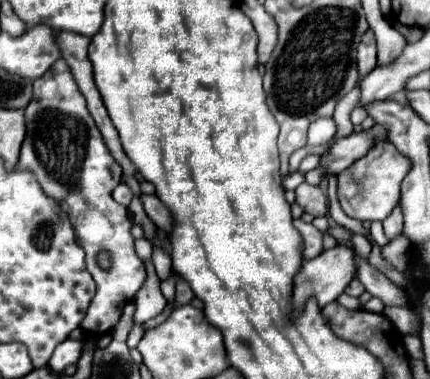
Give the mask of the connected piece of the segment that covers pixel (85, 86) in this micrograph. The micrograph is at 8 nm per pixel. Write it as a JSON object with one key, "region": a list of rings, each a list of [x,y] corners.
{"region":[[[64,31],[64,33],[60,33],[60,37],[58,37],[58,45],[60,45],[60,51],[62,51],[64,61],[66,61],[66,63],[70,65],[70,69],[72,69],[72,75],[74,75],[74,79],[76,79],[76,83],[78,83],[78,87],[80,87],[80,91],[82,91],[82,95],[86,97],[88,111],[90,111],[90,115],[94,117],[96,127],[100,129],[100,133],[102,133],[102,137],[104,137],[106,147],[110,149],[110,153],[112,153],[112,157],[116,159],[116,163],[122,167],[124,175],[136,177],[136,173],[138,173],[138,171],[136,171],[136,167],[130,163],[130,159],[126,157],[126,153],[124,153],[124,149],[122,149],[122,145],[120,145],[120,139],[118,139],[118,131],[114,129],[114,125],[112,125],[112,121],[110,121],[110,117],[108,117],[108,113],[106,113],[106,109],[104,109],[104,103],[102,103],[102,99],[100,99],[100,93],[98,93],[96,85],[94,85],[94,77],[92,77],[92,63],[90,63],[90,59],[88,59],[88,45],[90,45],[90,37],[84,37],[84,35],[78,35],[78,33],[68,33],[68,31]]]}

